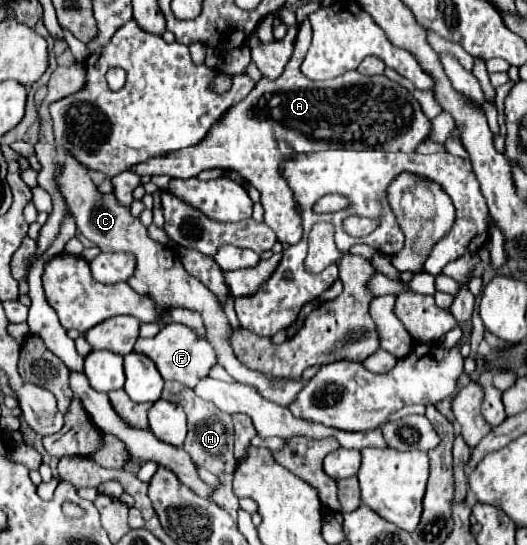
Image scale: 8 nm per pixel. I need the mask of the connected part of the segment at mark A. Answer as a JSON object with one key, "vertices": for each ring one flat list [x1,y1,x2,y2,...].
{"vertices":[[306,18,299,25,293,57,279,79,269,81,263,77,251,95,215,123,211,135,207,135,203,143,187,147,187,151,175,151,175,155,167,155,167,159,139,163,139,167,131,169,140,177,167,175,173,179,191,179,205,169,235,171,261,193,265,223,275,231,277,239,289,245,297,243,301,239,301,219,295,211,291,191,287,191,287,183,279,179,279,163,287,159,287,155,325,149,381,149,411,153,431,131,431,121,423,115,415,97,385,75,367,77,359,71,349,71,333,81,307,79,299,67,311,40,311,24]]}

